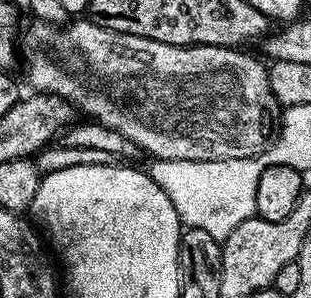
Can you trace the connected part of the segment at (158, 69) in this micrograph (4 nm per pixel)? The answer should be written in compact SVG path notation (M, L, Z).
M82 17L77 21L70 21L65 26L58 26L56 24L41 23L39 21L31 22L31 27L27 29L26 36L21 36L20 39L20 55L26 58L26 79L31 83L35 92L44 95L59 95L64 101L68 101L79 112L82 111L87 120L104 125L108 129L116 129L116 133L124 133L124 137L128 137L130 141L135 143L141 152L147 151L150 157L154 159L171 159L172 161L212 161L213 159L243 159L244 157L252 157L253 155L259 155L265 147L270 146L272 142L272 136L276 131L276 124L280 119L280 104L276 101L276 97L270 91L270 72L267 64L261 63L254 55L249 55L249 50L239 49L237 47L213 47L207 43L199 43L193 47L177 47L176 45L168 45L164 41L152 41L148 37L136 37L135 35L129 35L128 33L120 33L119 31L113 31L107 27L102 27L99 23L91 21L89 18Z

